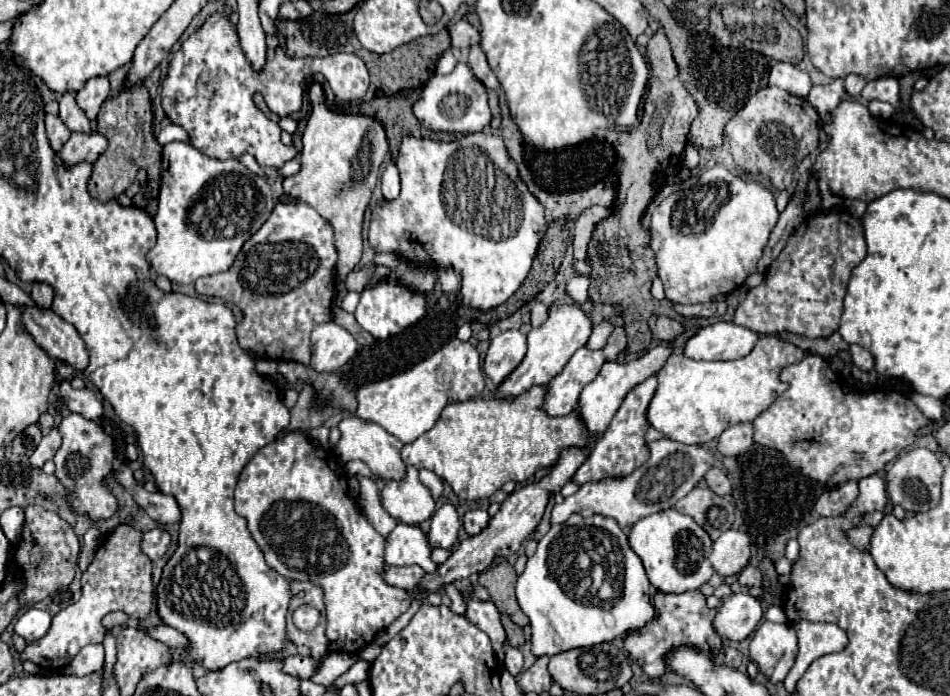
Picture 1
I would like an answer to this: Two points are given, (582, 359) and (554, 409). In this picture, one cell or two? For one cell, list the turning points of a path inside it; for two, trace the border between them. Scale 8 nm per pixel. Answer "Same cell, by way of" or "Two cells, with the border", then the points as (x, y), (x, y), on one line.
Same cell, by way of (556, 389), (558, 401)

